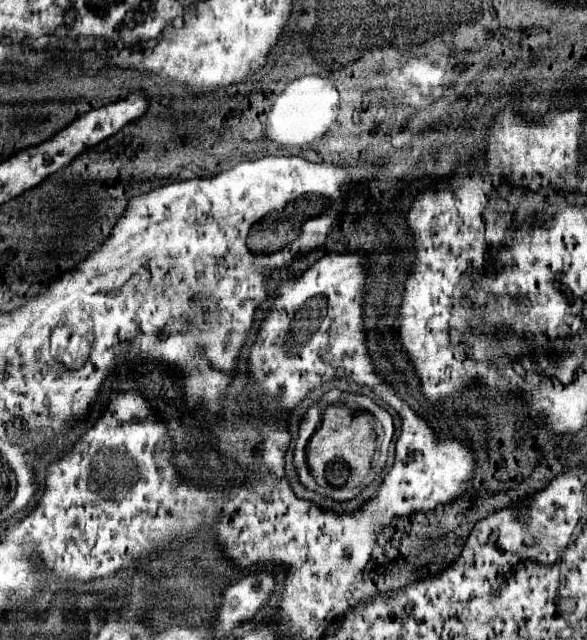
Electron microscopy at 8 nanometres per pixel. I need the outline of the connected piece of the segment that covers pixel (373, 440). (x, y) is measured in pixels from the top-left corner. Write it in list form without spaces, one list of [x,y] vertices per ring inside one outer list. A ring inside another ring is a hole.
[[[339,390],[327,392],[323,404],[341,404],[329,406],[325,410],[325,418],[313,438],[309,440],[309,452],[305,448],[305,464],[307,468],[297,468],[303,486],[313,492],[321,492],[333,500],[351,500],[357,496],[369,482],[373,482],[375,474],[385,468],[389,442],[393,438],[393,418],[389,412],[379,408],[371,398],[359,394],[347,394]]]

